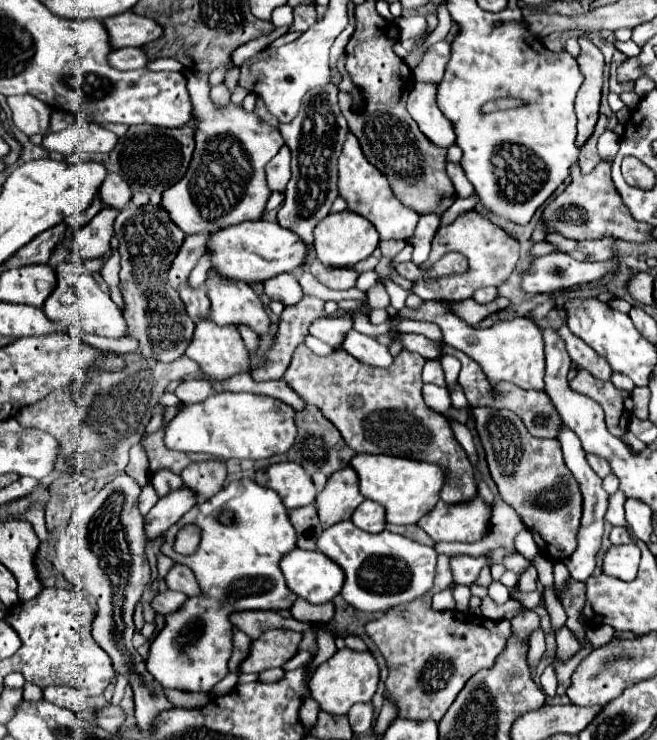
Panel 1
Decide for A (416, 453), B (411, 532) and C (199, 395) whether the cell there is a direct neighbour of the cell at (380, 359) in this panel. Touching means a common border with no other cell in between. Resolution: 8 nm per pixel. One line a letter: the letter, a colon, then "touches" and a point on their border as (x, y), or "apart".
A: touches (366, 364)
B: apart
C: apart

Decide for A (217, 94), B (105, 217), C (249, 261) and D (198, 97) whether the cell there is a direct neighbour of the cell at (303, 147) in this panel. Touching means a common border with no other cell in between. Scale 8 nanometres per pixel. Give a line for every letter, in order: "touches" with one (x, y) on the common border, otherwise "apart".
A: apart
B: apart
C: touches (295, 232)
D: touches (281, 136)

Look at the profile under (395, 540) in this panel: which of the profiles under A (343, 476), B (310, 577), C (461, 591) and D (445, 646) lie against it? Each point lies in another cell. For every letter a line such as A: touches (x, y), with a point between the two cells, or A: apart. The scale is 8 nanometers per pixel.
A: touches (336, 522)
B: touches (336, 563)
C: apart
D: touches (423, 593)

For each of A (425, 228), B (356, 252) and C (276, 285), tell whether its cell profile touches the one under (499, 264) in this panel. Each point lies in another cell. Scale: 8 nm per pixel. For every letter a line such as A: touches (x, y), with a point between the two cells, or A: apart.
A: touches (432, 240)
B: apart
C: apart

